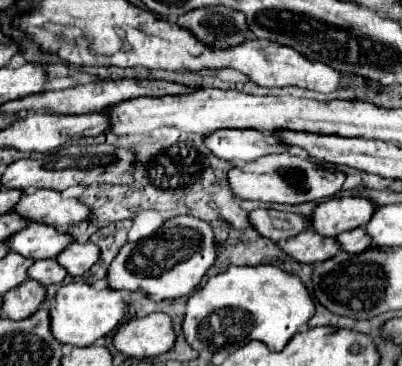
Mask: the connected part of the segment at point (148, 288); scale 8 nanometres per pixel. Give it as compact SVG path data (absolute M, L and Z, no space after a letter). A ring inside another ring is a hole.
M190 215L168 219L156 233L134 243L126 243L108 267L108 287L116 291L142 293L152 301L178 299L190 295L212 267L216 257L212 229L206 221Z

